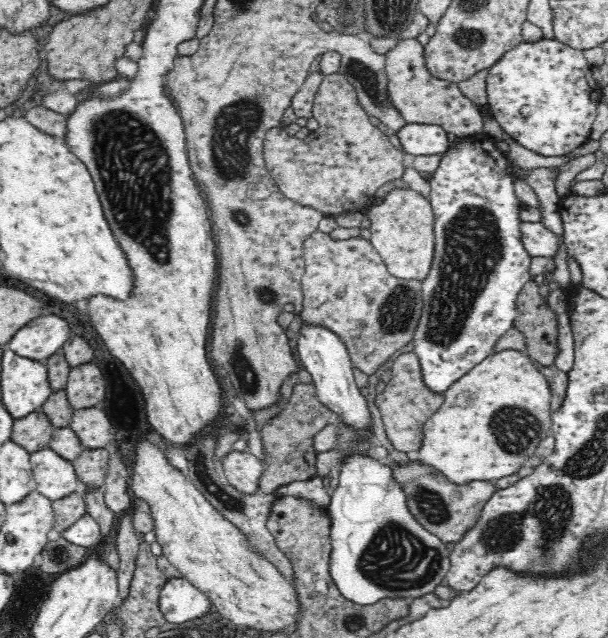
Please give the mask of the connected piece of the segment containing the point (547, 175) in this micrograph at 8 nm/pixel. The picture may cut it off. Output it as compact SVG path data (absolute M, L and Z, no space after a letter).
M513 165L513 175L520 180L525 180L535 191L539 200L539 211L541 212L541 223L551 231L555 231L562 238L562 220L556 214L555 182L559 178L561 170L553 167L538 167L533 170L521 171Z

